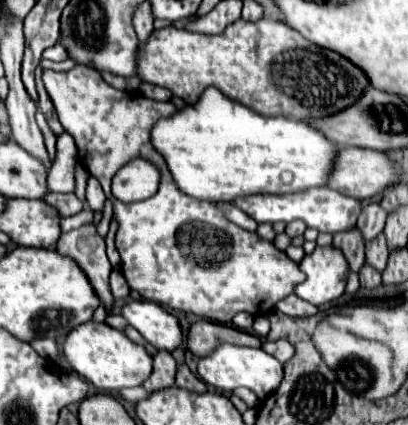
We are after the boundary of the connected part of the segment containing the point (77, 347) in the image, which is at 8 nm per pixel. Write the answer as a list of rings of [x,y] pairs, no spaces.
[[[86,321],[78,325],[66,335],[62,351],[76,373],[102,391],[120,391],[122,387],[142,385],[152,373],[152,355],[142,345],[130,341],[122,331],[112,329],[106,323]]]

